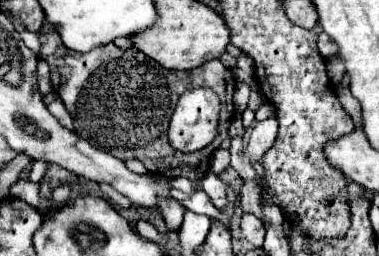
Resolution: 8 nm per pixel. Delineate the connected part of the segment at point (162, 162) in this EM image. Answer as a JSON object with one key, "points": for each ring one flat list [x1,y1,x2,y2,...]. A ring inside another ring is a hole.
{"points":[[55,30,39,35,39,41,41,59,45,59,51,67,53,91,63,99,67,111,71,113,73,127,75,133,79,133,79,137,91,141,91,145,97,149,107,149,121,161,139,159,153,175,187,177,195,191,201,189,201,179,209,171,211,155,219,147,219,143,213,141,209,147,189,155,175,155,175,149,167,141,167,127,179,95,185,89,205,85,219,95,221,107,225,109,225,113,221,113,221,119,225,119,225,125,221,125,221,133,229,131,229,121,233,115,233,93,237,81,219,59,207,61,189,71,169,71,153,59,145,57,143,53,137,53,135,49,119,49,113,43,95,47,89,53,73,53,61,43,61,37],[117,93,127,93,127,101,123,105,109,105,109,99,113,95,117,97]]}

